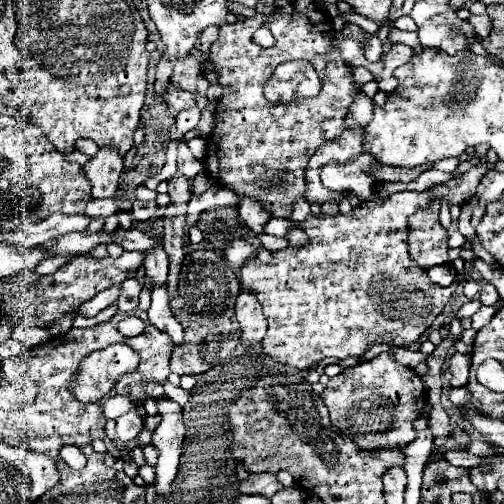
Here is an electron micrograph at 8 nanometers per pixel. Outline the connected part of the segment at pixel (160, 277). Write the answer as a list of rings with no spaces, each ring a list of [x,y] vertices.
[[[162,245],[148,251],[144,257],[144,271],[146,277],[152,277],[152,281],[166,281],[168,275],[168,255],[162,251]]]

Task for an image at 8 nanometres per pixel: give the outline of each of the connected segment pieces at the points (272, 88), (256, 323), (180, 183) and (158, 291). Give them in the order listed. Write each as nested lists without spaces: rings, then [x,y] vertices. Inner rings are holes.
[[[288,61],[278,65],[264,87],[270,103],[290,103],[304,97],[316,97],[321,91],[318,75],[306,61]]]
[[[242,291],[236,299],[236,319],[242,330],[241,341],[245,345],[259,343],[266,335],[266,321],[256,297],[250,291]]]
[[[176,173],[170,177],[168,195],[170,195],[170,205],[176,205],[180,211],[186,211],[192,193],[190,193],[190,183],[182,173]]]
[[[154,285],[152,289],[152,305],[148,309],[148,321],[160,329],[162,333],[168,333],[174,345],[182,343],[182,325],[174,319],[172,311],[170,311],[170,303],[168,303],[168,295],[166,295],[166,285]]]

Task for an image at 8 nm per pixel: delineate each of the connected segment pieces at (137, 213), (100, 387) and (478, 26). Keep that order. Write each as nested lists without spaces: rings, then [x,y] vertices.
[[[140,207],[140,209],[132,209],[132,219],[152,219],[152,217],[158,217],[160,213],[160,207]]]
[[[126,343],[94,351],[80,363],[68,383],[68,391],[84,405],[100,403],[124,373],[132,373],[138,367],[138,361],[138,353]]]
[[[484,13],[484,15],[470,15],[468,21],[472,23],[474,33],[476,33],[480,39],[486,39],[486,37],[488,37],[492,23],[490,23],[490,17],[488,17],[486,13]]]

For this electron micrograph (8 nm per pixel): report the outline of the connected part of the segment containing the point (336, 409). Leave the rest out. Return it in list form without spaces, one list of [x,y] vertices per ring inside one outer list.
[[[382,353],[372,361],[358,363],[356,367],[344,369],[338,377],[332,377],[320,393],[320,399],[328,407],[332,423],[356,421],[356,429],[348,431],[358,447],[366,451],[402,449],[416,437],[414,421],[426,407],[426,389],[414,369],[400,365],[392,353]]]

